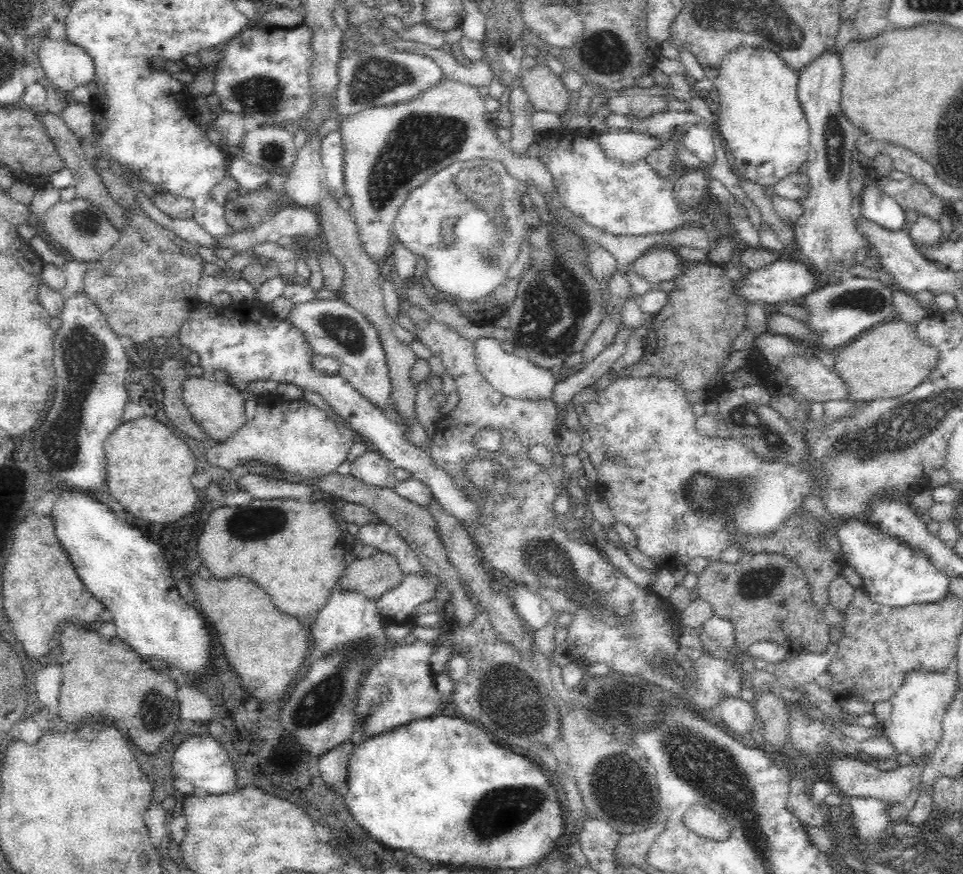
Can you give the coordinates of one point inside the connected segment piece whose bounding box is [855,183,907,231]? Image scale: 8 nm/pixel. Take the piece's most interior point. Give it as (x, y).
(883, 210)

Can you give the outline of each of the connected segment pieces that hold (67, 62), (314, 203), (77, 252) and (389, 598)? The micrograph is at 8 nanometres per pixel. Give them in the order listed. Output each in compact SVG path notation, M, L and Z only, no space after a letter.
M46 36L43 39L38 50L40 62L48 81L68 103L73 100L72 94L79 87L92 87L95 78L92 57L66 40L54 42Z
M316 134L304 144L289 172L284 188L294 206L317 210L324 194L318 168L321 165L321 140Z
M78 196L71 201L63 199L55 202L44 213L42 223L44 231L80 262L98 262L101 256L119 241L119 232L108 217L94 203Z
M404 575L402 582L375 600L382 618L391 623L408 624L416 616L416 608L436 598L439 582L436 575Z

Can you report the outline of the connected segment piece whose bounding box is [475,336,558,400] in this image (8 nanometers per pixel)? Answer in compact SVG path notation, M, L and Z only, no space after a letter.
M482 336L475 341L475 357L477 367L492 385L506 396L530 400L550 399L552 390L558 381L555 371L542 368L526 357L510 354L502 348L502 341L498 338Z

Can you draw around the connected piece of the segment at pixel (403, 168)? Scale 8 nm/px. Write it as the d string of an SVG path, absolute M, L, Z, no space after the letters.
M444 76L437 86L422 92L416 99L398 102L398 104L384 104L374 108L364 109L353 115L347 115L341 122L342 143L344 152L343 180L345 181L345 191L351 203L350 212L356 217L355 226L359 231L359 240L363 250L374 260L380 261L382 258L389 258L392 243L395 241L393 224L395 216L402 208L408 193L418 188L426 182L435 172L440 172L443 168L450 167L454 162L468 162L474 159L489 159L500 162L507 171L523 181L525 184L534 184L539 191L545 195L549 212L563 220L576 234L590 243L598 243L605 251L612 254L617 260L617 272L622 273L630 262L640 258L648 249L658 248L688 248L700 249L710 252L715 247L718 235L713 229L707 227L680 227L666 232L658 232L642 235L620 235L608 234L599 228L590 226L584 219L574 216L565 206L561 196L554 186L554 179L550 175L549 168L544 160L530 155L516 155L510 151L507 144L503 144L498 139L494 123L484 118L485 99L480 97L478 88L450 80Z

